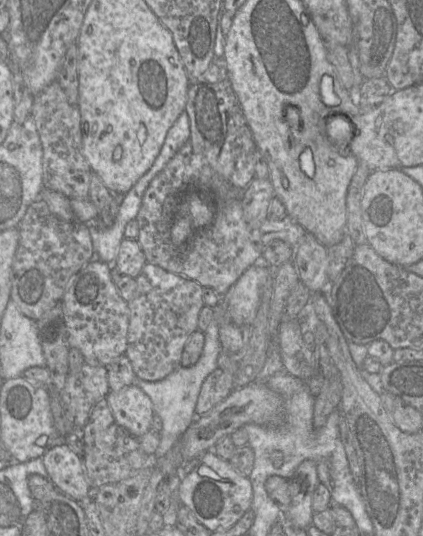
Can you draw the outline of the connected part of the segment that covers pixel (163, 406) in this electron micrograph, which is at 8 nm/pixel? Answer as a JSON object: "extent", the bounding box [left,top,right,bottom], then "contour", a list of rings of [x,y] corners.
{"extent":[132,310,222,458],"contour":[[[214,310],[214,318],[204,331],[205,341],[202,354],[199,360],[190,367],[179,366],[172,373],[159,381],[145,381],[138,378],[136,375],[132,384],[143,390],[150,398],[154,412],[162,420],[162,430],[160,431],[160,444],[154,453],[154,458],[160,458],[172,446],[179,441],[183,433],[187,430],[190,424],[196,417],[196,404],[200,394],[200,390],[204,380],[210,373],[218,368],[217,359],[222,350],[219,339],[219,323]]]}

